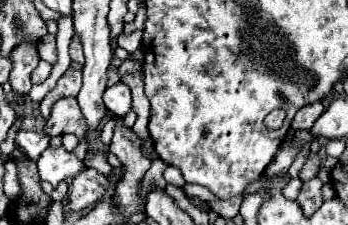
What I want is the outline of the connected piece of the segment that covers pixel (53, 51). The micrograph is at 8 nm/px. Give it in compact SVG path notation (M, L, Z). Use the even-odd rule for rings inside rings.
M53 34L43 36L43 40L39 40L39 44L37 44L37 50L39 50L41 60L47 60L51 64L57 62L57 48L55 48L55 36Z

